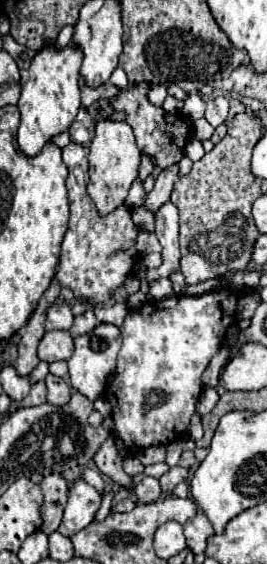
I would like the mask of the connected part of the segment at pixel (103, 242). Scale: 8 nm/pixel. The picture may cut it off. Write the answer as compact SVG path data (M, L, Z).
M73 141L63 149L63 163L69 169L67 191L71 219L61 245L61 259L55 279L61 283L61 287L69 287L75 295L81 295L81 299L85 299L89 305L99 305L107 301L107 295L113 297L113 291L135 273L141 257L135 245L137 225L131 221L131 209L121 205L111 211L111 215L99 215L95 203L87 195L87 155L89 149Z

